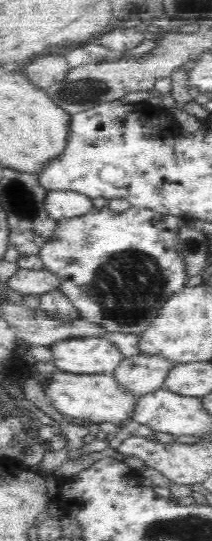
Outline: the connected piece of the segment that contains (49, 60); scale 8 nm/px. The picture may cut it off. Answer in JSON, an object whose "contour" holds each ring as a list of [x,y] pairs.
{"contour":[[[47,56],[25,68],[25,76],[39,88],[46,90],[49,86],[63,81],[71,66],[63,56]]]}

